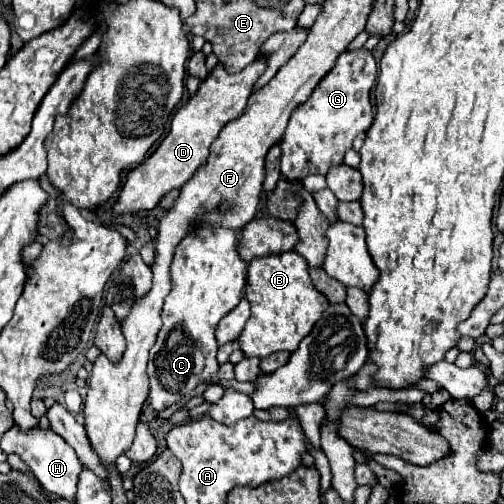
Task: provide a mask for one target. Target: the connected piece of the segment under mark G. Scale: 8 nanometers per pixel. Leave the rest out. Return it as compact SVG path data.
M345 50L335 68L315 86L309 100L293 110L285 136L281 138L281 172L289 180L299 180L309 174L325 176L329 168L343 164L345 152L359 134L365 134L373 124L371 88L377 80L377 62L371 50Z

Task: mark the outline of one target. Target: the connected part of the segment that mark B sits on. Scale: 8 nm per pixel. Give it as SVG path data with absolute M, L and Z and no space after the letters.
M297 252L269 254L253 258L249 262L245 298L251 304L251 318L247 320L239 342L245 356L265 358L279 350L295 352L299 342L311 332L315 322L321 318L329 300L315 290L307 260Z

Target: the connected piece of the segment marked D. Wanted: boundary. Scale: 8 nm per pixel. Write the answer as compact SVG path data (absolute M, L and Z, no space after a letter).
M267 58L255 60L253 64L249 64L237 74L227 72L223 64L217 64L213 68L213 74L209 74L201 82L197 94L193 94L189 102L175 112L171 130L167 138L159 144L159 148L143 164L139 164L135 170L127 174L127 180L123 184L123 190L119 194L119 200L113 212L123 214L123 212L135 212L135 210L151 210L159 204L159 200L167 192L171 192L173 188L181 188L187 180L191 180L193 174L201 166L205 166L209 158L209 148L219 136L221 128L245 112L247 98L251 96L253 86L257 78L265 72L265 68L267 68Z

